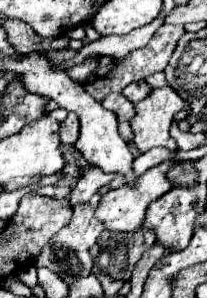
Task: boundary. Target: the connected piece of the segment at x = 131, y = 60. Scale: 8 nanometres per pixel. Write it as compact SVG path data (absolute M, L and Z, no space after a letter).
M163 24L163 26L153 34L153 38L149 40L147 46L129 52L129 54L127 54L125 58L121 58L121 60L111 60L107 66L97 66L97 68L89 74L89 78L87 78L85 82L81 82L81 86L83 86L93 98L97 98L97 102L103 102L103 98L105 98L107 94L111 94L111 92L121 92L127 84L137 82L137 80L141 80L141 78L147 78L147 76L153 74L153 72L165 70L165 66L167 66L169 60L171 60L171 54L173 54L173 50L175 50L175 46L177 46L177 40L179 40L183 34L185 34L185 30L183 30L181 24L179 24L179 26Z

